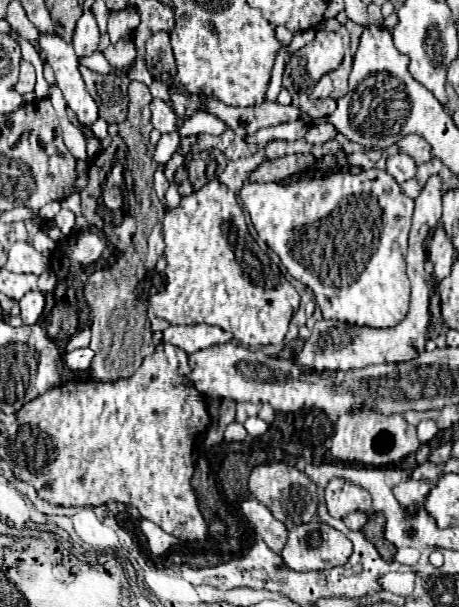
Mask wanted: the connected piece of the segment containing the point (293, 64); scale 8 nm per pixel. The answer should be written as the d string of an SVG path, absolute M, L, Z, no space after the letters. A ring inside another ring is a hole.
M341 27L339 31L317 31L315 39L311 43L307 43L305 47L301 47L289 61L289 65L285 67L285 75L283 75L283 87L289 89L291 97L293 97L293 105L297 109L301 109L309 119L319 119L319 117L327 117L335 111L335 101L333 99L321 99L321 101L311 101L309 93L313 91L315 83L329 71L337 69L341 65L341 59L345 57L349 49L349 33L345 27Z

